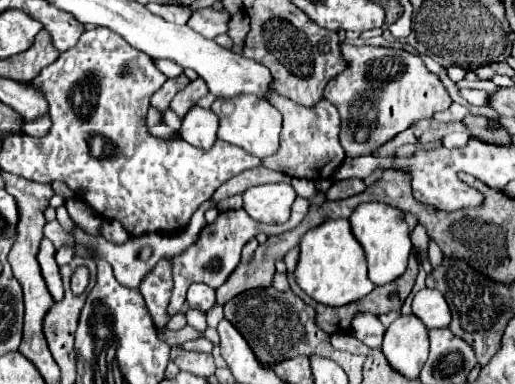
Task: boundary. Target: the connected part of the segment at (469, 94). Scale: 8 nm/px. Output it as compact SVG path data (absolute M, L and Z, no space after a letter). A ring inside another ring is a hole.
M462 89L462 97L470 105L488 105L490 93L488 91L478 91L478 89Z

